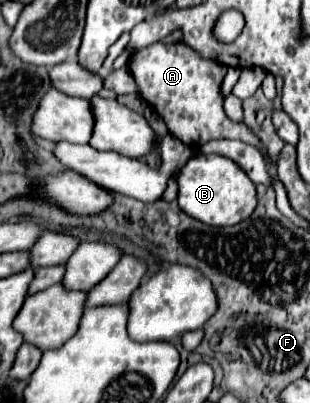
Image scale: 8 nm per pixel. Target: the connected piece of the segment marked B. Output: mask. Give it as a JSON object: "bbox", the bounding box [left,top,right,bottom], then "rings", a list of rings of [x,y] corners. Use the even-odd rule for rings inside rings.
{"bbox":[178,154,256,226],"rings":[[[196,154],[184,164],[178,174],[178,204],[188,216],[208,226],[232,226],[246,220],[254,212],[256,186],[230,158],[216,154]]]}

